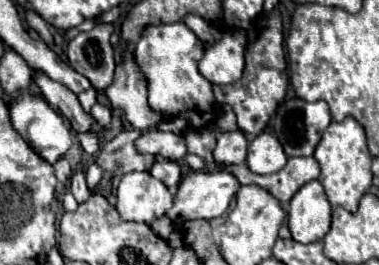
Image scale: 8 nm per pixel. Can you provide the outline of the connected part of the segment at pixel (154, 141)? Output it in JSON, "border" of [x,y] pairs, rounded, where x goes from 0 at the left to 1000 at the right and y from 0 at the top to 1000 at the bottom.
{"border":[[[391,487],[375,502],[375,517],[359,532],[359,555],[369,577],[401,577],[422,585],[449,608],[470,608],[491,592],[491,532],[480,509],[464,502],[433,502],[417,487]]]}

